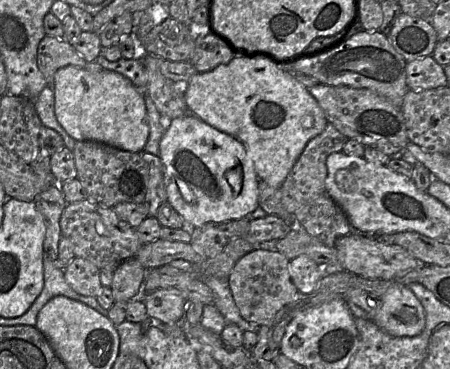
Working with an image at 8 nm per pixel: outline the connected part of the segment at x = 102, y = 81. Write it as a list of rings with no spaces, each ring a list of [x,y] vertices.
[[[69,65],[54,76],[55,115],[76,141],[95,141],[129,152],[142,152],[149,137],[145,99],[122,74],[104,70],[89,72]]]

